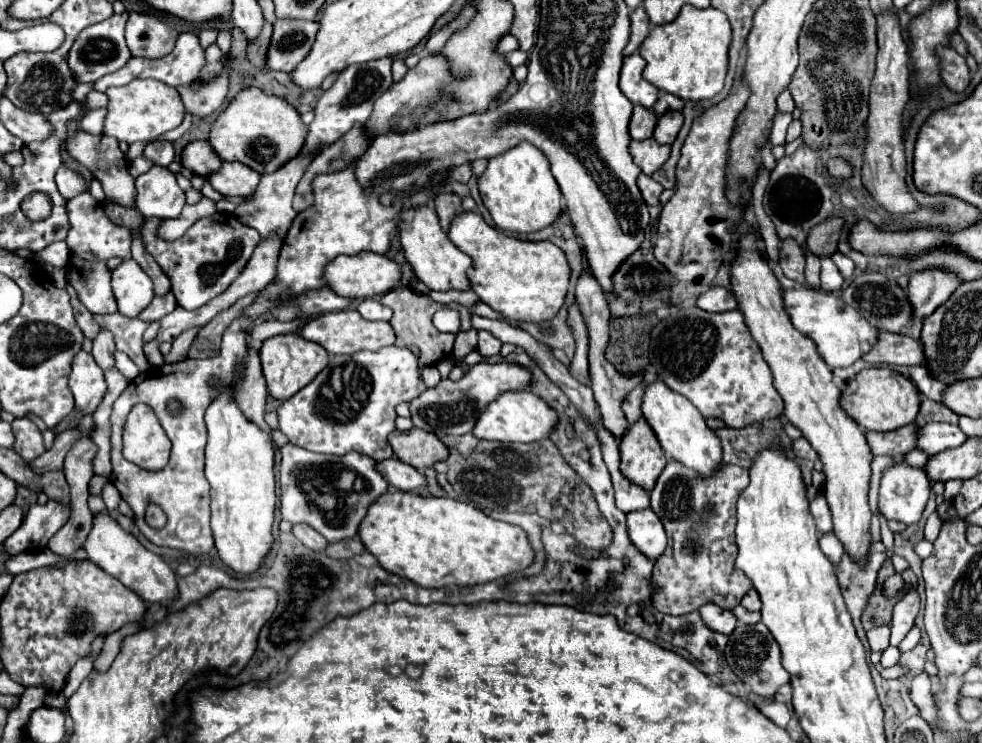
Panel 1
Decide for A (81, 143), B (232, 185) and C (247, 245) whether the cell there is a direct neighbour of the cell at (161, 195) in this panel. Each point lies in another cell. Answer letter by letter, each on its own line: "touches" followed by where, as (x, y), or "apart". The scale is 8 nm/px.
A: touches (135, 193)
B: apart
C: touches (153, 216)

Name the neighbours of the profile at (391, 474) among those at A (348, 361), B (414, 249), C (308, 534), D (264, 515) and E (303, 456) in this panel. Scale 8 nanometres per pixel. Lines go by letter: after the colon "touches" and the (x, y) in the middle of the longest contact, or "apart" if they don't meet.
A: touches (385, 459)
B: apart
C: apart
D: apart
E: touches (382, 476)

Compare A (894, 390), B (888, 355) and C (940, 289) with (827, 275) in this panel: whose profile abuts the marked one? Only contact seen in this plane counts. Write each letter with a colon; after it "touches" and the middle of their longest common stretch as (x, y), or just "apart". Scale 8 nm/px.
A: apart
B: apart
C: apart

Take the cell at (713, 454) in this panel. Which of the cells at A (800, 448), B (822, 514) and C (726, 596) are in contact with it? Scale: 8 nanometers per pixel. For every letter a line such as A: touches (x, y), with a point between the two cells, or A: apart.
A: apart
B: apart
C: touches (695, 469)

